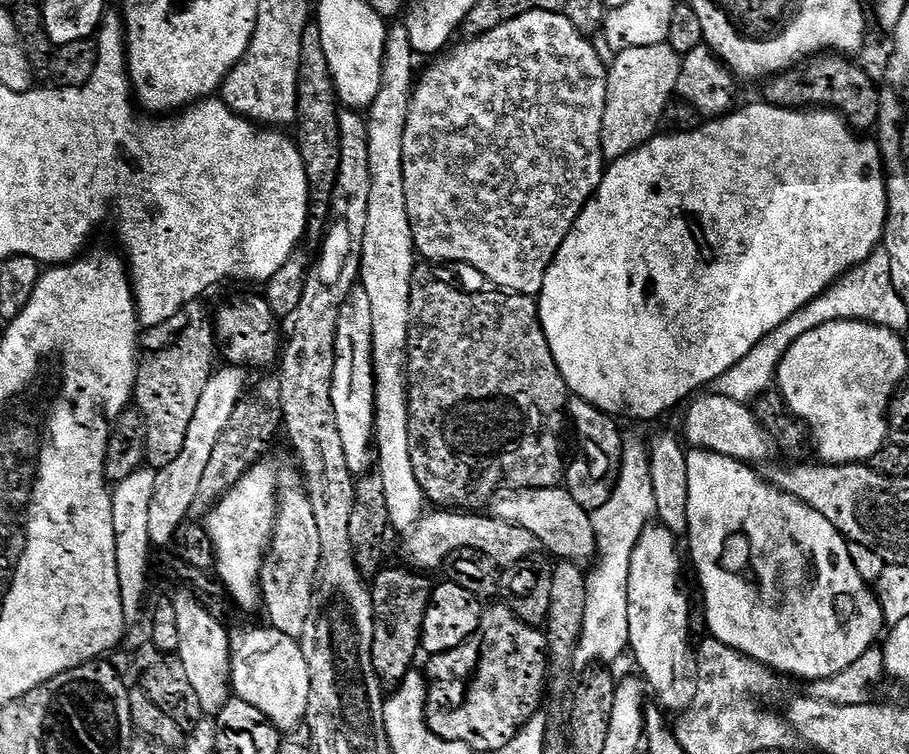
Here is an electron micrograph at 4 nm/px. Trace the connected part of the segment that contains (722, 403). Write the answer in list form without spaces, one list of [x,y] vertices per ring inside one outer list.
[[[704,392],[693,397],[687,408],[686,436],[691,447],[707,448],[708,451],[751,464],[768,462],[776,456],[778,444],[775,437],[761,425],[749,405],[720,394]]]

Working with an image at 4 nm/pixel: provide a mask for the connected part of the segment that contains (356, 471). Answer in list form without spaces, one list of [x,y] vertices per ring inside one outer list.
[[[354,287],[340,307],[338,330],[336,331],[336,361],[332,401],[334,422],[338,426],[338,438],[342,438],[342,452],[352,475],[363,478],[373,471],[378,457],[374,451],[376,443],[376,375],[372,365],[372,327],[370,298],[362,287]]]

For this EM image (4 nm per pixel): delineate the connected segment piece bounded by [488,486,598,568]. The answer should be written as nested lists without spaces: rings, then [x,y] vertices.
[[[565,487],[531,488],[530,490],[502,491],[496,495],[488,506],[489,515],[498,517],[510,524],[529,530],[537,543],[564,562],[571,562],[587,567],[597,557],[597,540],[592,528],[591,513],[584,510],[579,499]]]

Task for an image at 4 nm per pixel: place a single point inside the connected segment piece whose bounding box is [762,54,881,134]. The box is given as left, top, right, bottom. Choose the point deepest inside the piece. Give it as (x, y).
(828, 81)

